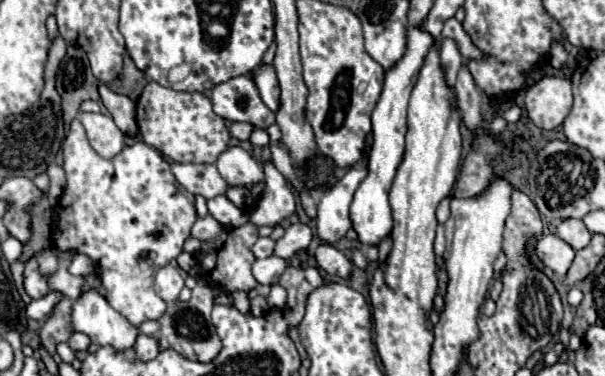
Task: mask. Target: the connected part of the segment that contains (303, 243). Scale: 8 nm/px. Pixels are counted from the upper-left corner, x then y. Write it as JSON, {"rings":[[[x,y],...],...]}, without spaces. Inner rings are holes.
{"rings":[[[304,223],[290,225],[290,227],[286,229],[284,237],[276,241],[276,245],[274,245],[274,255],[276,255],[276,257],[282,257],[282,259],[286,259],[286,261],[290,261],[290,259],[296,257],[296,253],[298,253],[300,249],[308,249],[310,241],[312,241],[312,231],[310,231],[308,225],[304,225]]]}

